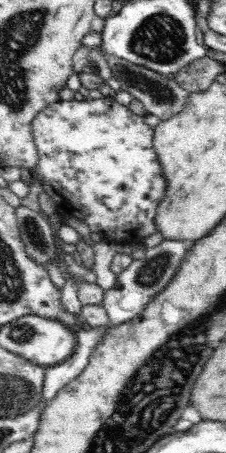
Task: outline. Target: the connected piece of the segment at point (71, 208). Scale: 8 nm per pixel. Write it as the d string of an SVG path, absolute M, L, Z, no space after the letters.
M103 97L101 99L87 98L83 101L59 101L47 105L45 109L37 113L31 123L31 134L33 134L33 144L38 152L38 163L35 168L31 170L31 176L37 182L40 182L42 191L45 192L57 204L56 213L60 215L71 215L75 219L81 219L86 223L93 233L100 233L110 241L140 243L144 238L153 235L155 229L155 213L158 205L165 197L165 178L163 172L153 150L154 130L149 125L143 122L143 116L136 115L131 112L126 106L119 104L113 98Z

